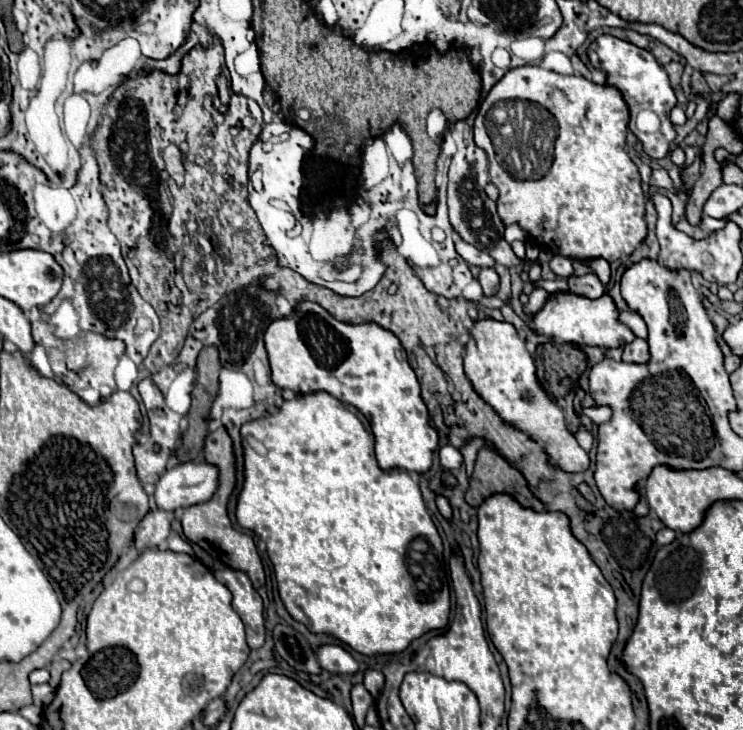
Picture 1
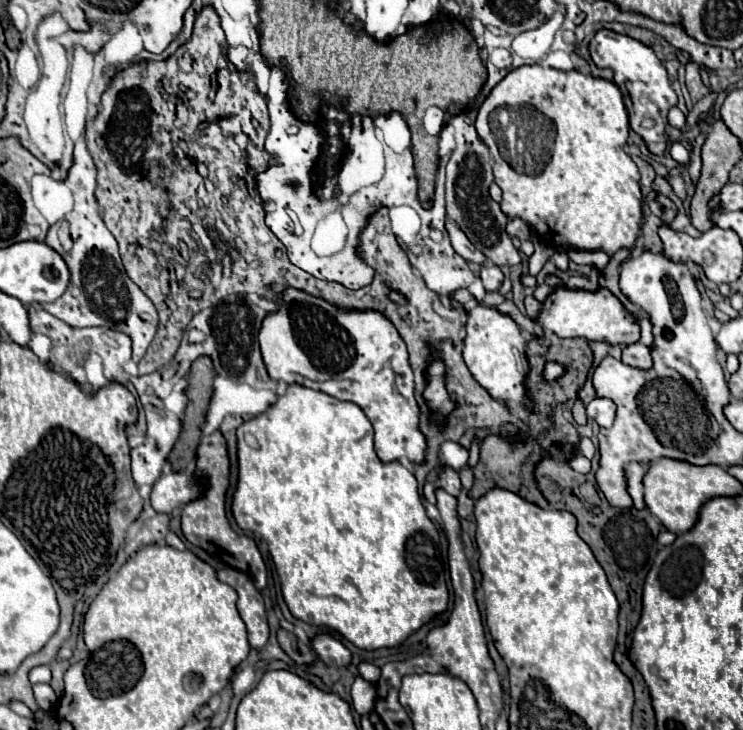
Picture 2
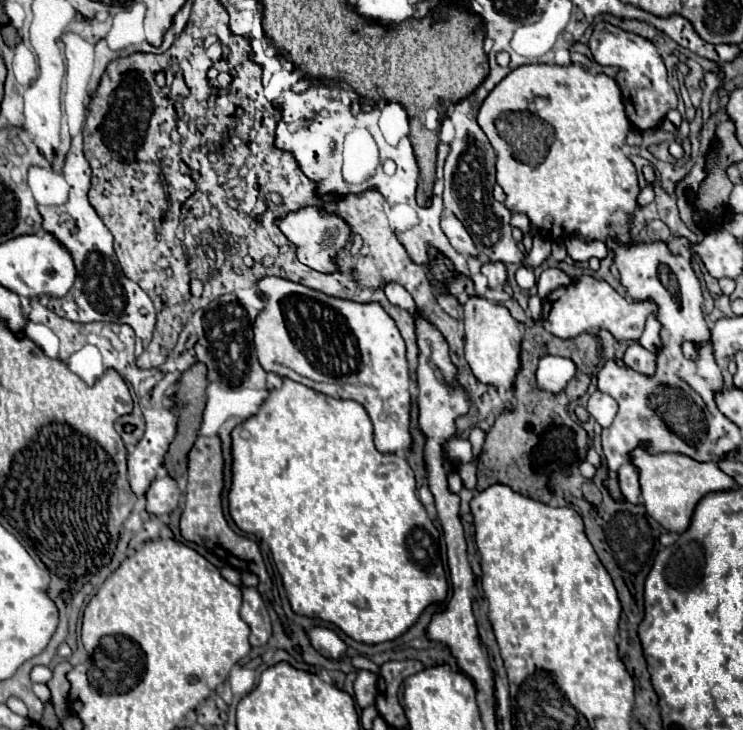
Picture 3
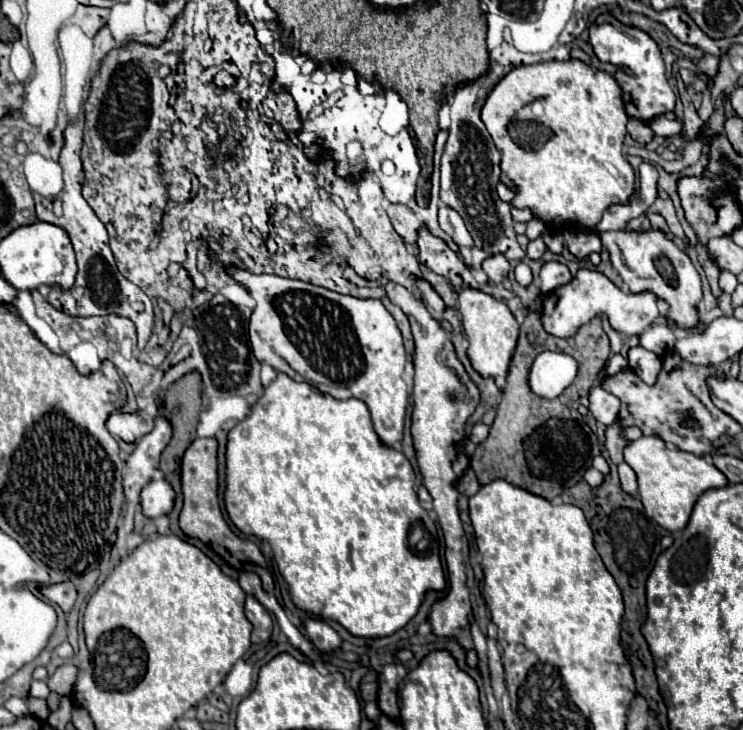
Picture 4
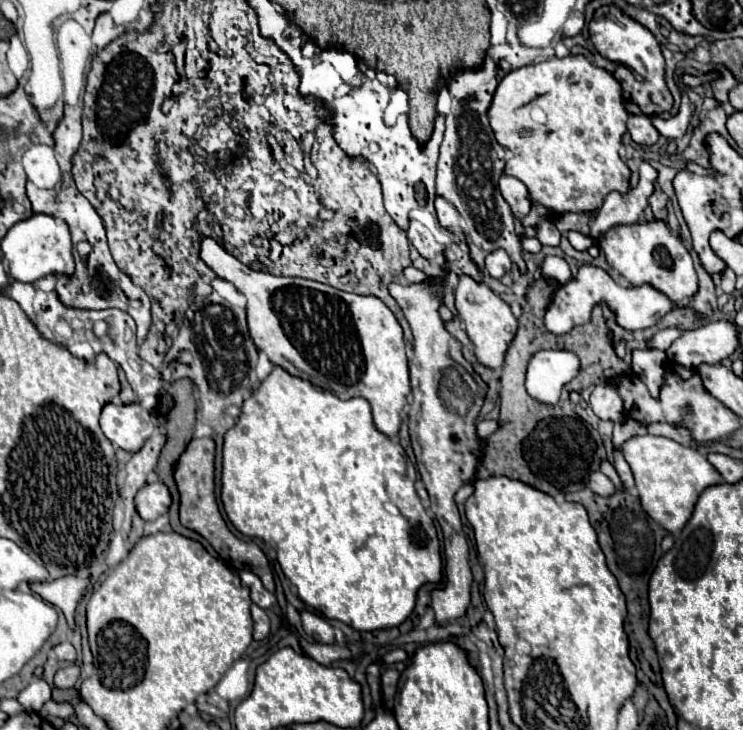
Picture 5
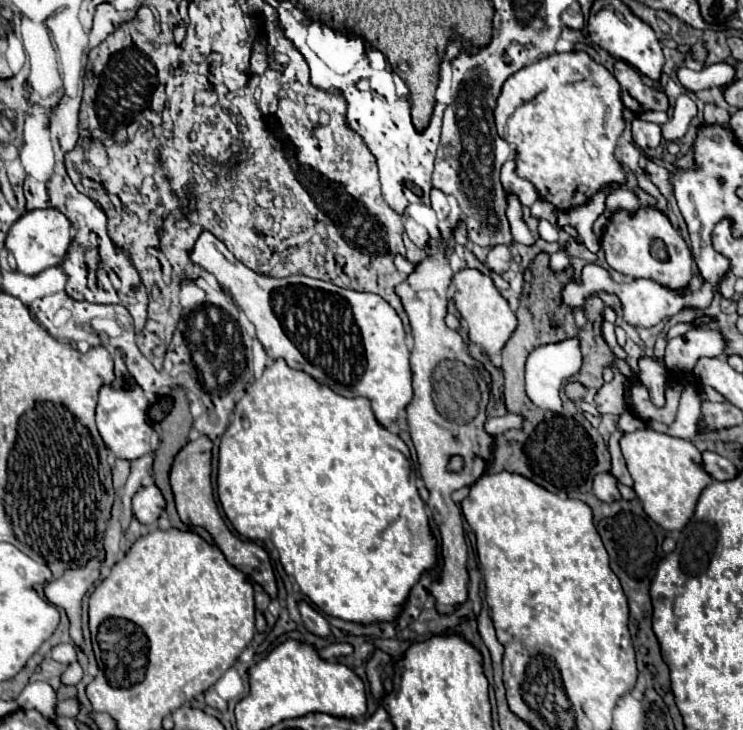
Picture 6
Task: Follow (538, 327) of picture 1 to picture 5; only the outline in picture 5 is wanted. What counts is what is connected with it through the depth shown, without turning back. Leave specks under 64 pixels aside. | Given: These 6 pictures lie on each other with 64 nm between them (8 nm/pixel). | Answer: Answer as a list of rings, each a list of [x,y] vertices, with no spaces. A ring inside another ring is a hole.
[[[584,264],[584,266],[580,266],[578,274],[570,282],[566,282],[564,286],[554,290],[554,298],[544,316],[546,330],[550,330],[552,334],[558,334],[558,336],[568,334],[572,330],[572,326],[590,322],[590,314],[596,304],[606,304],[614,312],[616,324],[620,324],[622,328],[626,328],[630,332],[646,330],[646,328],[654,326],[662,316],[666,316],[674,308],[674,304],[670,300],[666,300],[666,296],[662,296],[662,292],[650,288],[648,284],[644,284],[640,288],[632,288],[632,286],[622,288],[602,268]]]

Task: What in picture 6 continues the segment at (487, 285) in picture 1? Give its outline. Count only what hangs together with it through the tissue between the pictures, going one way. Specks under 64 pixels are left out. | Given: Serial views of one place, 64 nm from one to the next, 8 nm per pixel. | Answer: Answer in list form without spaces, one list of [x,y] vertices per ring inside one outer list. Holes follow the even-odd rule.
[[[494,246],[490,252],[488,252],[488,258],[486,258],[486,266],[500,274],[500,272],[506,272],[510,268],[510,250],[506,246]]]

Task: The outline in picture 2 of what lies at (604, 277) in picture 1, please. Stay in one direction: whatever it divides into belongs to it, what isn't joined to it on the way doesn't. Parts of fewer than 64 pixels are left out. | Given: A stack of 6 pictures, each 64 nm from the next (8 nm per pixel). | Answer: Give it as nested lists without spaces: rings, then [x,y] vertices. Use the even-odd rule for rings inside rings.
[[[568,252],[568,256],[576,264],[586,264],[586,266],[598,268],[600,274],[604,272],[604,268],[608,266],[608,260],[610,260],[604,252]]]

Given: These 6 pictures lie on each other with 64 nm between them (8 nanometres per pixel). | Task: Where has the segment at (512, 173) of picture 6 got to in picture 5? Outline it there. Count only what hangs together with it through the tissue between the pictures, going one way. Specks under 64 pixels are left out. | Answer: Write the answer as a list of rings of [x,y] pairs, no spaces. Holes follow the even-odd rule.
[[[502,174],[498,188],[500,188],[502,198],[510,204],[512,214],[516,218],[524,218],[530,212],[532,204],[528,200],[528,190],[526,190],[526,186],[518,178],[512,178],[512,176]]]

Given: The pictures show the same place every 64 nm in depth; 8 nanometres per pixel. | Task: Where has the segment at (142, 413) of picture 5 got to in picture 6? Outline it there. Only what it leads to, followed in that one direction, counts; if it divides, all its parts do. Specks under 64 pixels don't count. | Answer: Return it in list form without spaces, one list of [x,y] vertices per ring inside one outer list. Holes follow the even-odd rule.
[[[132,382],[132,390],[122,390],[114,384],[102,388],[98,398],[98,408],[96,408],[96,424],[106,446],[118,458],[134,460],[138,456],[144,456],[152,448],[154,428],[148,422],[148,402],[144,398],[144,392],[140,388],[134,388],[134,382]]]

